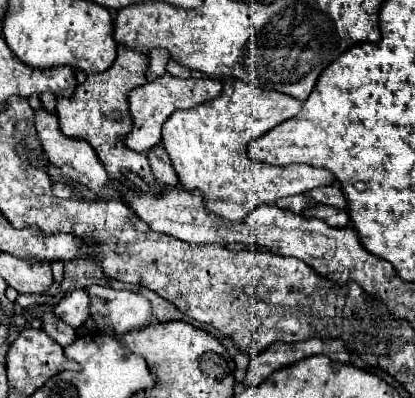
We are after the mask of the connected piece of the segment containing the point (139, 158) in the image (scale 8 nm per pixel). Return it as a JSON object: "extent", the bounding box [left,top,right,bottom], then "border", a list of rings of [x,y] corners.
{"extent":[56,46,164,194],"border":[[[118,46],[118,56],[114,64],[106,72],[88,74],[84,84],[76,86],[72,98],[58,98],[56,112],[60,120],[60,130],[72,138],[84,138],[96,150],[100,162],[104,164],[104,168],[108,170],[112,178],[130,186],[132,182],[124,176],[124,172],[132,172],[140,176],[154,194],[162,194],[164,186],[154,178],[148,158],[144,154],[132,152],[124,144],[124,136],[132,130],[132,124],[134,124],[130,108],[128,108],[128,94],[134,88],[146,84],[146,76],[144,76],[146,62],[148,62],[146,54],[130,50],[126,46]]]}

